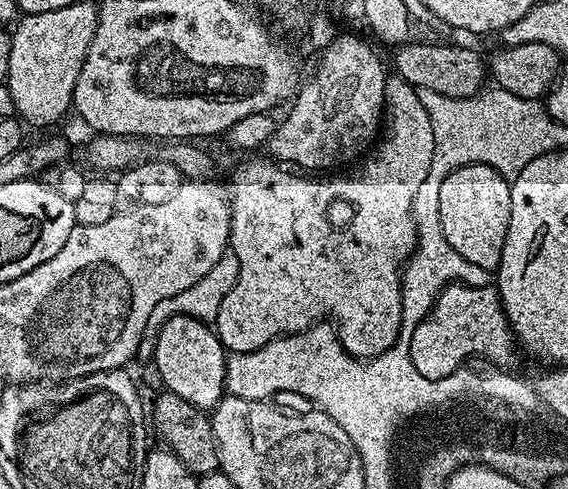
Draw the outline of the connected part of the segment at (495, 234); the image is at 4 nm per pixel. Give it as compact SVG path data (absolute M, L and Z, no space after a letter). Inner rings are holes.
M466 164L453 169L440 183L438 212L444 239L458 255L478 267L491 271L498 267L511 211L510 181L488 164Z

